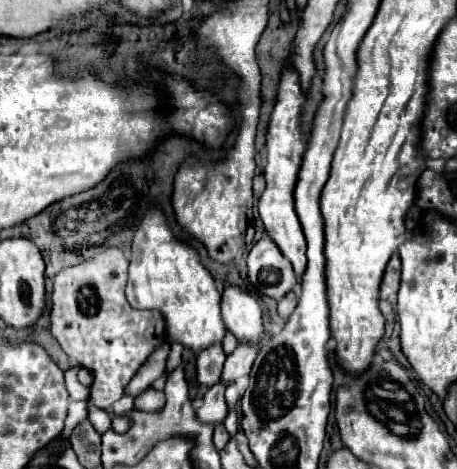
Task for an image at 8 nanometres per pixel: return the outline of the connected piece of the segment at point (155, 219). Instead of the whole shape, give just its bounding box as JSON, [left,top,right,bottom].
[127,209,225,353]

